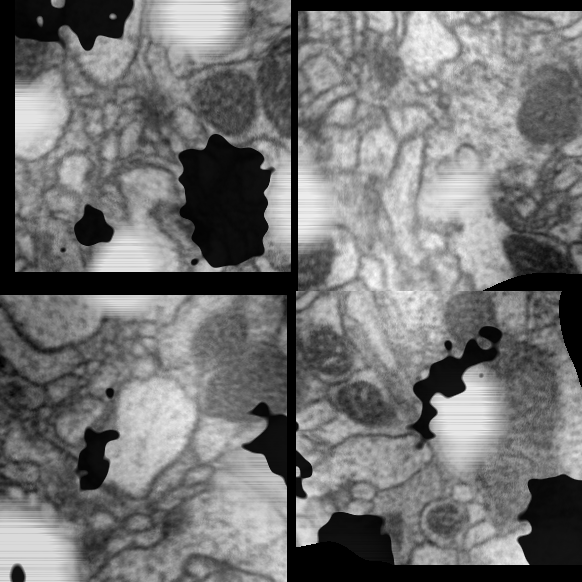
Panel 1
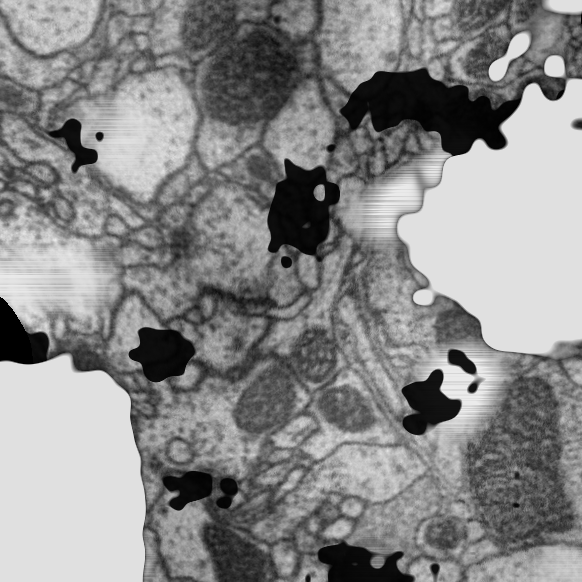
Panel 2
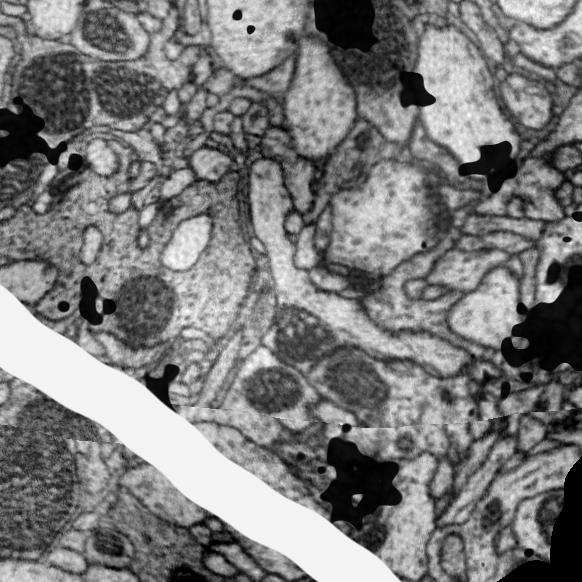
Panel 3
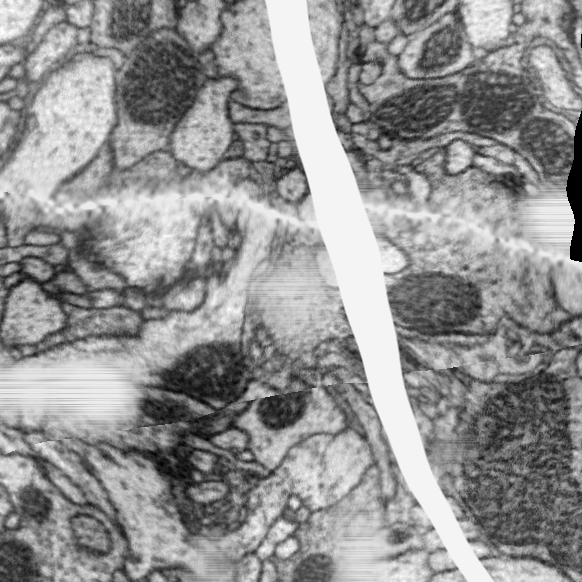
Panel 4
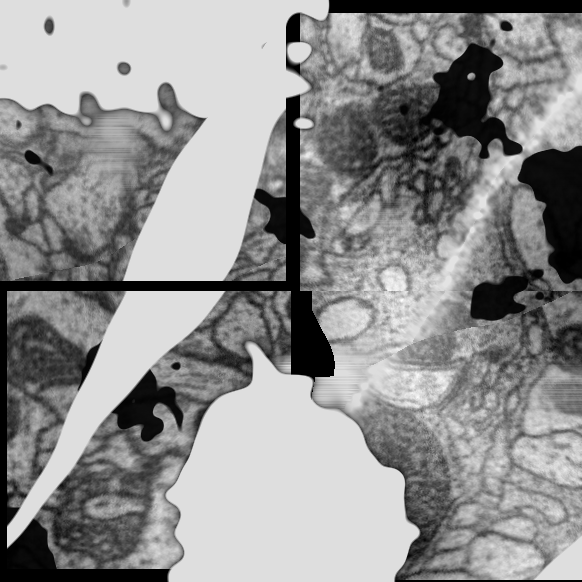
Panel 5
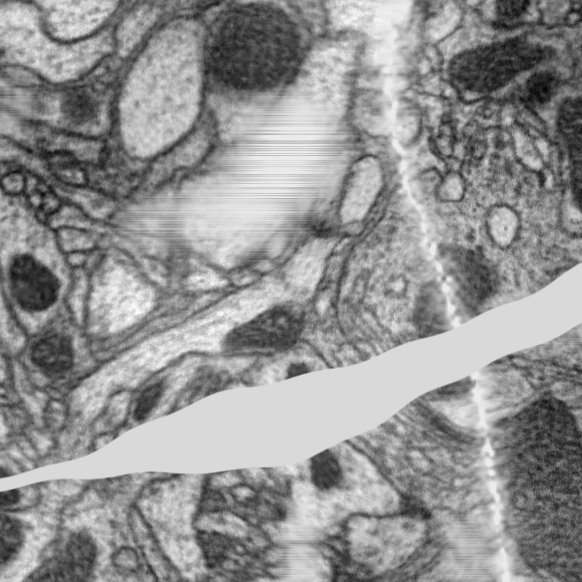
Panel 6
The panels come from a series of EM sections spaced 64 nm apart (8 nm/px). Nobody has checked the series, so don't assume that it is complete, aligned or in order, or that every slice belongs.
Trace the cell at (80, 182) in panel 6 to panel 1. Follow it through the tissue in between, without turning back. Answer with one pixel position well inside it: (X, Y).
(14, 472)

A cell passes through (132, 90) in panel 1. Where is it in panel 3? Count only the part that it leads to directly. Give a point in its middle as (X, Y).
(220, 82)

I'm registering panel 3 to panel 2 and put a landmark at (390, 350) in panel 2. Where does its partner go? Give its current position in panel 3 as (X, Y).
(213, 330)

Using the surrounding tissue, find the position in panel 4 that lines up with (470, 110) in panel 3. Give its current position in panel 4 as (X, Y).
(48, 144)

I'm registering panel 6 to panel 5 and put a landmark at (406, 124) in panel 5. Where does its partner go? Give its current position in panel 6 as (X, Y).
(490, 77)

